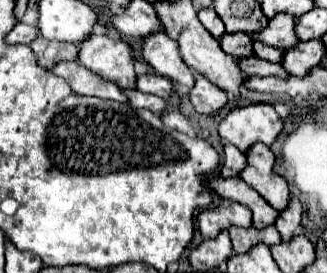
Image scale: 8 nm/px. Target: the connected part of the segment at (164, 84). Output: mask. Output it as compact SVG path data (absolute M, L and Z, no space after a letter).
M141 74L137 76L137 90L147 92L147 94L155 94L161 98L167 98L171 94L171 80L159 74Z

